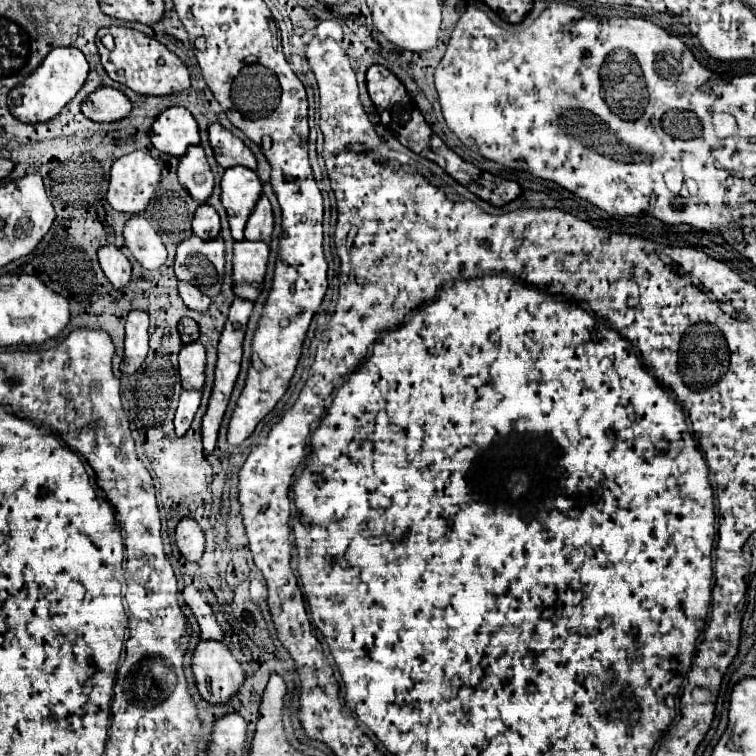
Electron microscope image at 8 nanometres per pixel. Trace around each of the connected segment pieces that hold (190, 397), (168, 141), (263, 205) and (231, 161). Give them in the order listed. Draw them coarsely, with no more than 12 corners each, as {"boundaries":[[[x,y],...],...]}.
{"boundaries":[[[183,391],[175,413],[175,431],[185,435],[199,409],[201,393]],[[185,107],[153,121],[155,149],[181,157],[199,143],[197,121]],[[261,195],[251,213],[245,239],[271,241],[271,203]],[[211,123],[209,143],[225,169],[257,167],[255,155],[239,137]]]}

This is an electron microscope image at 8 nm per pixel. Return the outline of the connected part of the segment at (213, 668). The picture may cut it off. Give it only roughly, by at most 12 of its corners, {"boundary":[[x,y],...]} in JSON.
{"boundary":[[201,641],[191,669],[207,703],[227,703],[245,673],[225,643]]}

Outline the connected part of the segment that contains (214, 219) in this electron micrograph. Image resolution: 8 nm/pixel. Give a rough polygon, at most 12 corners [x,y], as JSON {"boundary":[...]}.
{"boundary":[[203,203],[195,211],[193,233],[201,239],[219,235],[217,211]]}

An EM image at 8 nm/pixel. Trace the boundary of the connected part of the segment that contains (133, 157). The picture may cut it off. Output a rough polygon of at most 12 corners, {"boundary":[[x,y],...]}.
{"boundary":[[133,151],[111,167],[107,203],[141,213],[159,185],[157,161]]}

